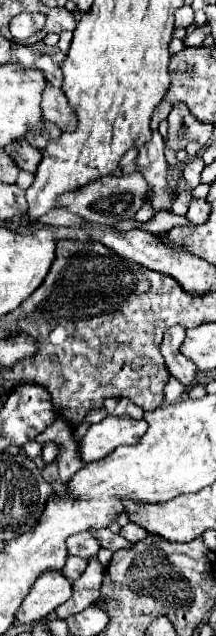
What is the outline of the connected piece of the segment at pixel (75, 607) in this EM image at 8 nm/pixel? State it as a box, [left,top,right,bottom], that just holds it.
[55,559,104,620]

